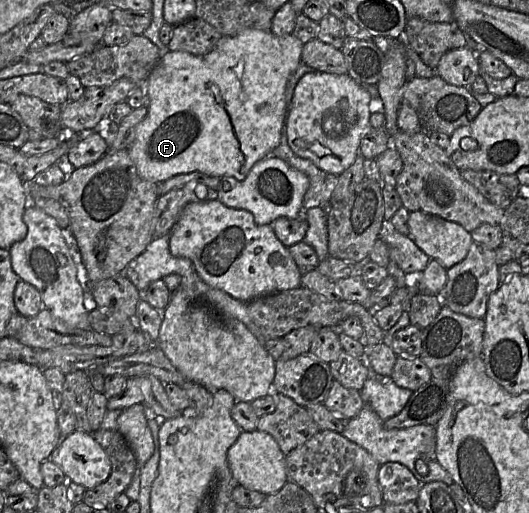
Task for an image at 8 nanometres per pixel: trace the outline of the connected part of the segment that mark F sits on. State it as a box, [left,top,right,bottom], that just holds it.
[129,29,304,183]

